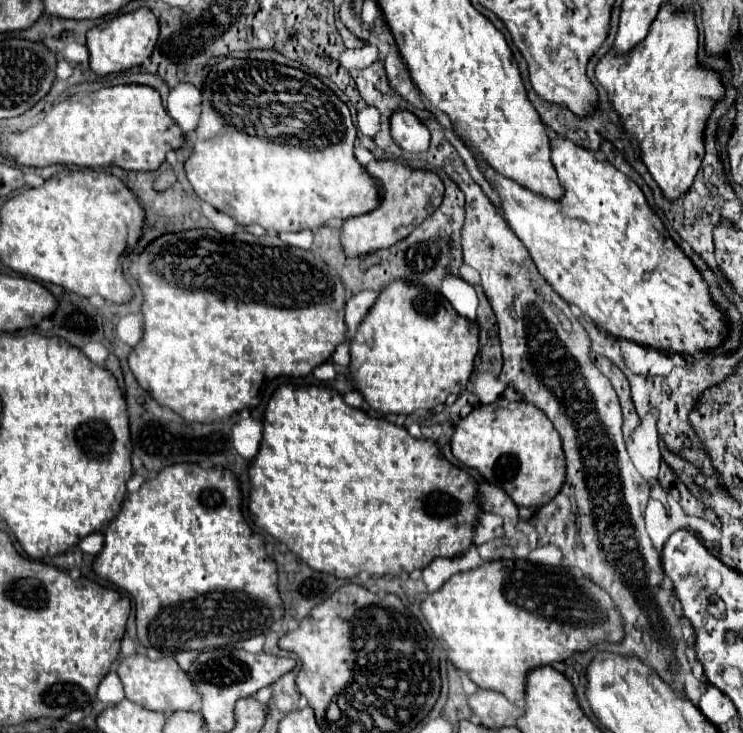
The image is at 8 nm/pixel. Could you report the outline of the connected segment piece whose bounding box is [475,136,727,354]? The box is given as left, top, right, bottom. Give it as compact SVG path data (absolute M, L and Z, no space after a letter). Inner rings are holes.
M555 136L555 140L551 140L551 162L563 188L563 196L559 200L525 190L521 184L517 186L515 180L503 178L479 156L475 156L475 162L499 198L507 226L529 250L539 274L565 302L575 304L599 328L613 336L621 336L637 344L649 344L669 354L693 354L721 344L727 332L727 320L713 308L705 280L671 236L665 236L665 228L647 206L641 188L607 160L597 160L593 150L571 144L565 136Z

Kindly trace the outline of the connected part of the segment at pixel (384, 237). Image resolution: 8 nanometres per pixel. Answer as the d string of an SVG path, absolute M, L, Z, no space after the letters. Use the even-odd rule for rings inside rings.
M373 160L365 166L367 174L371 174L375 180L379 180L381 188L385 190L385 196L381 198L379 206L363 216L347 218L341 228L341 246L343 252L351 258L371 254L375 250L393 246L401 242L421 220L425 220L443 200L443 182L435 172L425 170L411 170L399 162L393 160Z

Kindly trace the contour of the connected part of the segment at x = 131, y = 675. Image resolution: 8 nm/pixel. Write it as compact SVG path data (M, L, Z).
M133 654L133 656L127 656L119 662L117 676L123 682L125 698L139 704L139 706L145 706L149 710L155 710L161 714L171 714L177 710L191 710L193 706L199 704L199 694L195 692L193 682L177 666L177 662L173 658L149 660L147 656Z

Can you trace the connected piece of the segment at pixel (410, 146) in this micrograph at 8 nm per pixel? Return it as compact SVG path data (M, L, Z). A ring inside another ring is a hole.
M399 110L391 116L391 136L405 152L421 154L429 150L429 130L407 110Z

